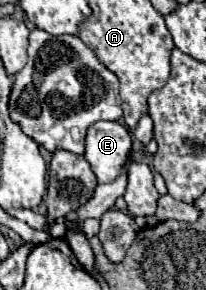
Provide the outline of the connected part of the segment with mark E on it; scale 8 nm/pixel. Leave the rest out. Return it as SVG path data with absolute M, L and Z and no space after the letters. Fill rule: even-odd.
M97 122L89 126L89 132L85 136L85 160L91 164L93 174L97 176L97 182L113 182L119 176L119 170L125 162L125 158L131 152L131 134L121 122Z

